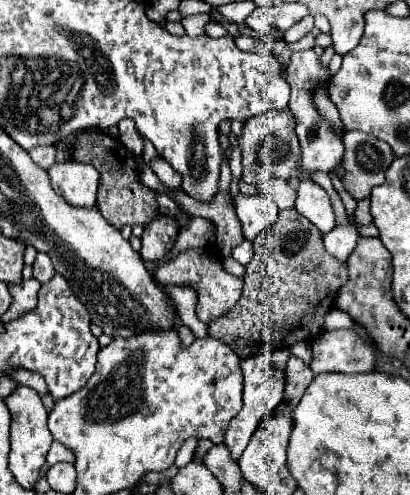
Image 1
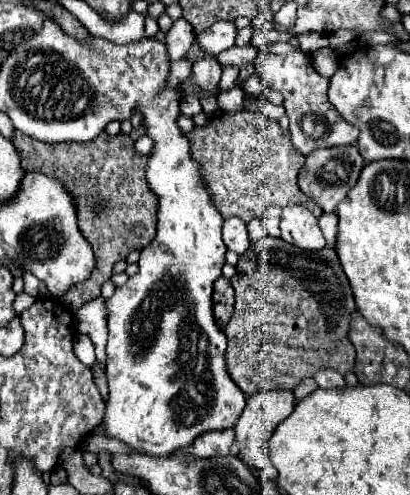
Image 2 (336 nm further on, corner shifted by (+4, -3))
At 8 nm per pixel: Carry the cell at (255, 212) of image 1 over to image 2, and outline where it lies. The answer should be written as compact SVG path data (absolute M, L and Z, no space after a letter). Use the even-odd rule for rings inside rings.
M239 217L225 219L225 223L223 223L223 241L225 241L227 249L243 255L247 251L247 247L251 245L245 221L239 221Z

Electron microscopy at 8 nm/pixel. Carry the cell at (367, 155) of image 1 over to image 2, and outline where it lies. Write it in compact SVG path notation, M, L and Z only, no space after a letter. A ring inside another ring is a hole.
M343 145L343 147L329 147L329 149L317 149L305 157L305 165L299 171L299 189L311 197L325 213L333 213L339 201L347 197L355 181L359 179L359 173L363 171L363 157L357 149L357 145Z

